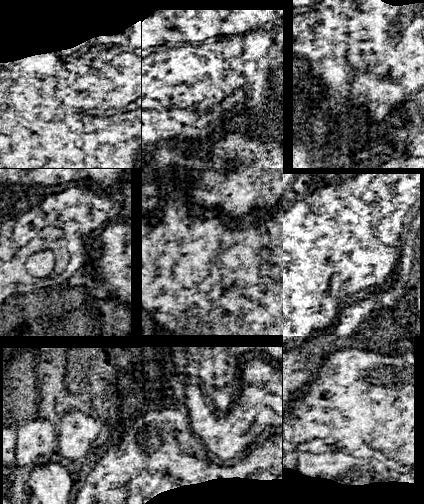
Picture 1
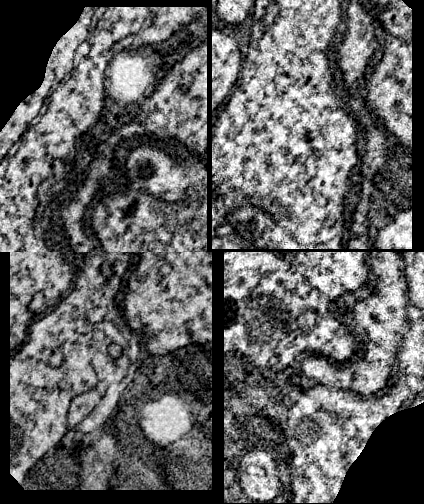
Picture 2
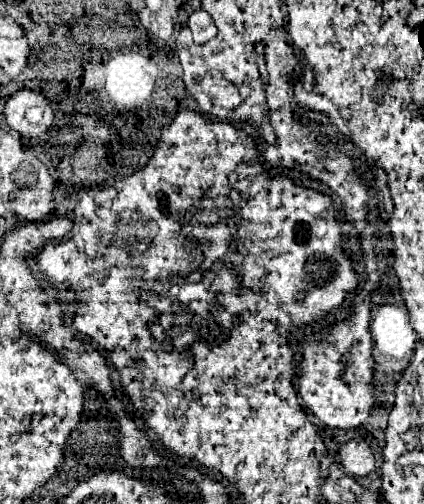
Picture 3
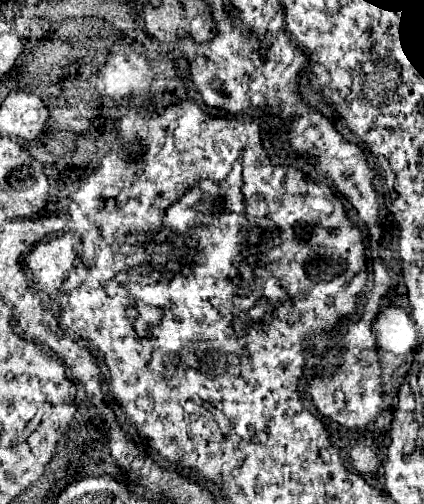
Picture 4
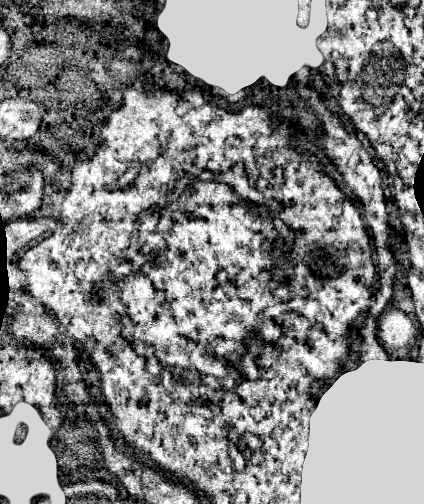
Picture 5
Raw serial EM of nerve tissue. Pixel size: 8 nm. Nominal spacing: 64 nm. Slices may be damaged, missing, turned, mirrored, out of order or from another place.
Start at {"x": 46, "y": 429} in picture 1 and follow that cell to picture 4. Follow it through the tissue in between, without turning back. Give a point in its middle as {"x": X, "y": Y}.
{"x": 2, "y": 53}

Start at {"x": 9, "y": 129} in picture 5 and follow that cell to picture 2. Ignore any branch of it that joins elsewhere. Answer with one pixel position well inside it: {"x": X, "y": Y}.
{"x": 258, "y": 475}

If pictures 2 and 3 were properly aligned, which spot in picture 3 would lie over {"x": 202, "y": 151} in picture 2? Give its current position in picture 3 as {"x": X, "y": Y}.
{"x": 288, "y": 328}

